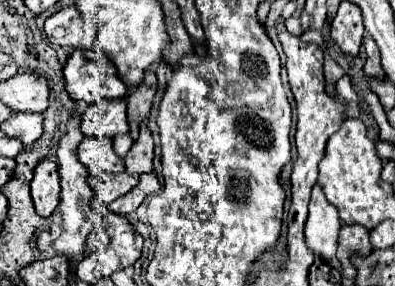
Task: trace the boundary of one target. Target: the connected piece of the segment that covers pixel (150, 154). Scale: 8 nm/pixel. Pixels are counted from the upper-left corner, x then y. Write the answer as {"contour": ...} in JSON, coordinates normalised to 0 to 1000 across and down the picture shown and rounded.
{"contour":[[[359,430],[354,479],[339,493],[324,542],[314,549],[319,605],[329,605],[329,612],[380,605],[385,598],[385,556],[390,556],[390,493],[380,472],[380,451],[370,444],[370,430]]]}

